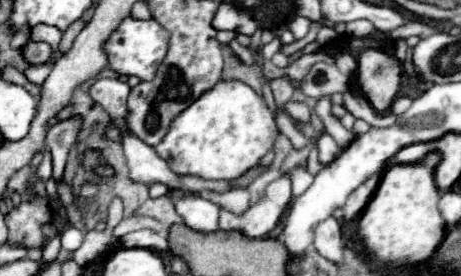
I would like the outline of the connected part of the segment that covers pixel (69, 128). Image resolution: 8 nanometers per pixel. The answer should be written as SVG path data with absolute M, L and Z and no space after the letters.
M67 119L63 123L53 125L47 131L45 145L49 147L49 151L53 155L53 179L55 179L55 183L59 183L63 179L69 147L75 143L79 127L81 127L81 119Z

